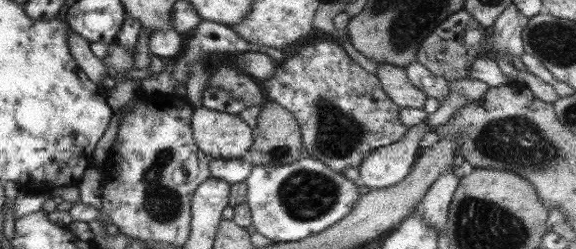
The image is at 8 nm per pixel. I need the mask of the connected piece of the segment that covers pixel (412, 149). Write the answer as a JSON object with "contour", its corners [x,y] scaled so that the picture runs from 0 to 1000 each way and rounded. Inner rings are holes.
{"contour":[[[743,486],[707,514],[694,566],[648,598],[620,671],[623,739],[642,763],[670,759],[700,723],[724,635],[726,566],[752,554],[753,510]]]}

